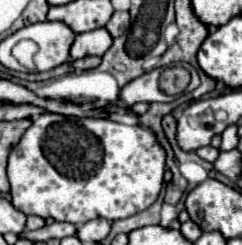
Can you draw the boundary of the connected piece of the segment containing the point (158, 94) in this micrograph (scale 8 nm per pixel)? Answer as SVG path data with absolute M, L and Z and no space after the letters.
M153 69L149 73L143 73L141 77L137 77L131 83L125 85L119 91L117 99L123 101L123 103L127 103L129 107L133 107L139 101L145 101L145 103L173 103L175 97L165 95L159 89L159 85L157 85L159 75L161 75L161 69Z

